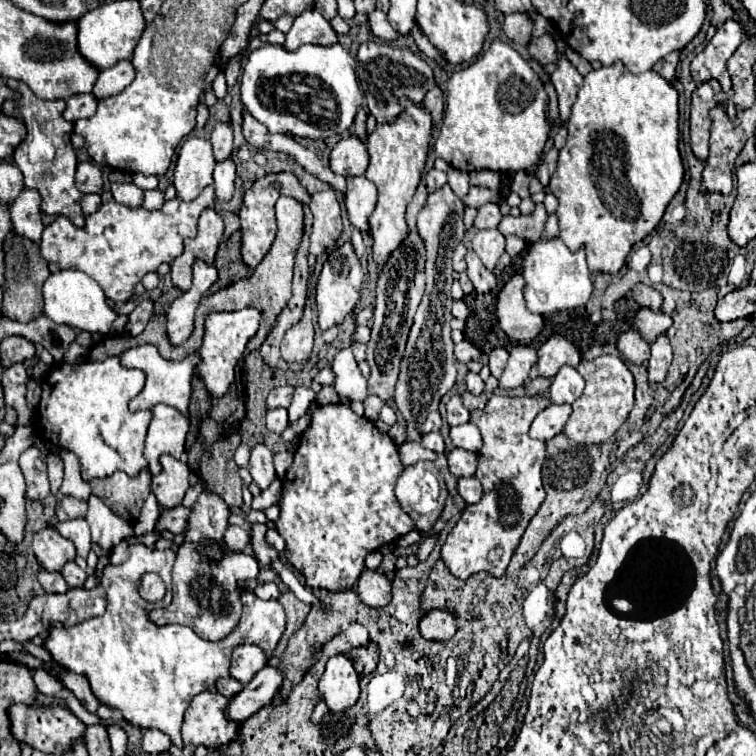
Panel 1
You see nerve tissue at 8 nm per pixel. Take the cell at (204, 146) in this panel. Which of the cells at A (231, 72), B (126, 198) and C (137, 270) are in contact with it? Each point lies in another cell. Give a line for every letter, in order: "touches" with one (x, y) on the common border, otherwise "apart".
A: apart
B: apart
C: touches (196, 196)

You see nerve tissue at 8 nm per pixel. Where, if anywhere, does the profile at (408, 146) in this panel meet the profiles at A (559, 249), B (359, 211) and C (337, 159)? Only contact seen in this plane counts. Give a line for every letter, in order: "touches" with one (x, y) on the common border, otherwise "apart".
A: apart
B: touches (376, 200)
C: touches (369, 157)

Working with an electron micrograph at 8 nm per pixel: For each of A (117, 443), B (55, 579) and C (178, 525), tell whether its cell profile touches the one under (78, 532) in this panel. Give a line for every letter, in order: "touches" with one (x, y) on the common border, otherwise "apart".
A: apart
B: apart
C: apart

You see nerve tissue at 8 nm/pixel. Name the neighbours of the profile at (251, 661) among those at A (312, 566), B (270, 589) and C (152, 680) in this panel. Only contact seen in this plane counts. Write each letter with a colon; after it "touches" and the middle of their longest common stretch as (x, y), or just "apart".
A: apart
B: apart
C: touches (239, 645)

